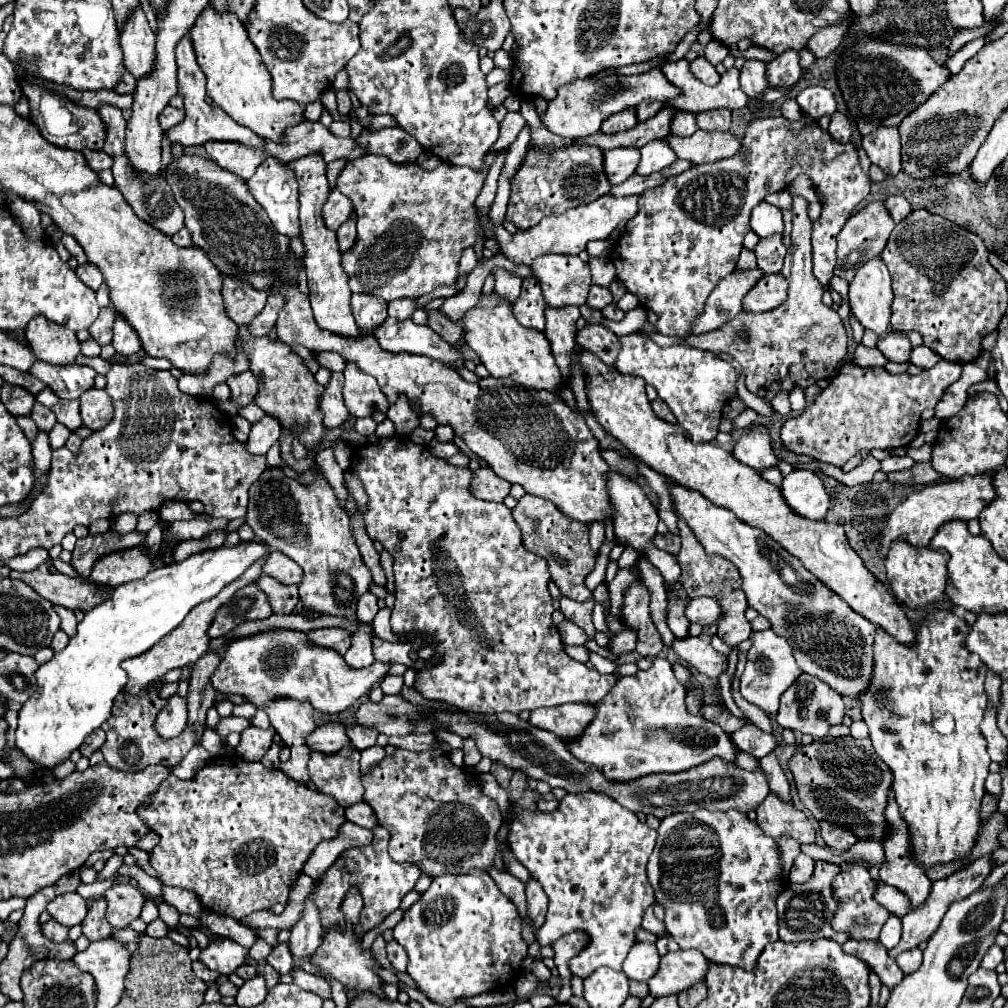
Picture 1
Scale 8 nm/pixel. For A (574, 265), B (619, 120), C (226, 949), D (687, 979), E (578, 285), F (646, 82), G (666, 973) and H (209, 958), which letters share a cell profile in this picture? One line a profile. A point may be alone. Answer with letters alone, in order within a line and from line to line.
A E
B
C H
D G
F

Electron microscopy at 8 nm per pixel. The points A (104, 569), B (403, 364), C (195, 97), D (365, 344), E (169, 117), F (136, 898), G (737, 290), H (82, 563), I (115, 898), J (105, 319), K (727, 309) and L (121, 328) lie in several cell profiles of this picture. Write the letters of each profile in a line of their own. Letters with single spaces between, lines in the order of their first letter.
A
B D
C
E
F I
G K
H
J
L

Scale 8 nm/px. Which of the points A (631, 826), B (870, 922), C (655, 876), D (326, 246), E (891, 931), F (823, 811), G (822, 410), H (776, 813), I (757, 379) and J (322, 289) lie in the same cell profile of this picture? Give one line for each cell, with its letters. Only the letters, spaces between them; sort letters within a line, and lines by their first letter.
A
B
C
D J
E
F
G
H
I

